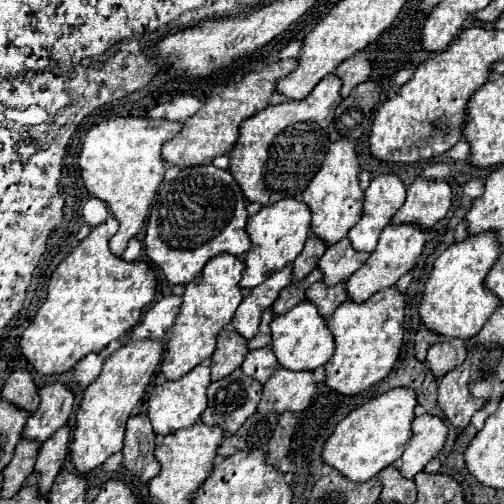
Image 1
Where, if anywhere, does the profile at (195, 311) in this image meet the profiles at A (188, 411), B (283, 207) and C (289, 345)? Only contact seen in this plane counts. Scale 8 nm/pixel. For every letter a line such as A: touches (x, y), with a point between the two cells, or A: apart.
A: touches (187, 372)
B: touches (241, 275)
C: apart

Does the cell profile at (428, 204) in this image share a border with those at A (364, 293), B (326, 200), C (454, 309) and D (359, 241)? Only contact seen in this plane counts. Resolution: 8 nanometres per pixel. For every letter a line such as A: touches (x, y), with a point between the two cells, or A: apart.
A: touches (410, 224)
B: apart
C: apart
D: touches (400, 207)

